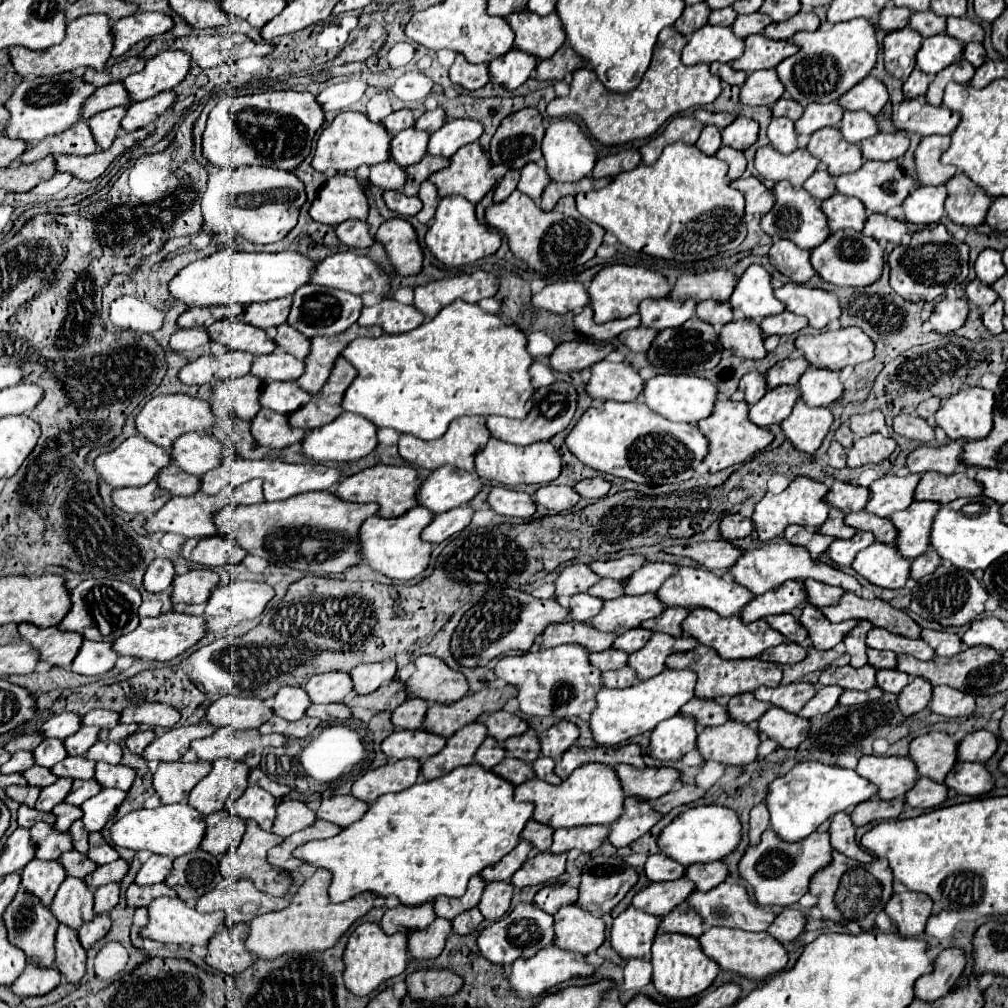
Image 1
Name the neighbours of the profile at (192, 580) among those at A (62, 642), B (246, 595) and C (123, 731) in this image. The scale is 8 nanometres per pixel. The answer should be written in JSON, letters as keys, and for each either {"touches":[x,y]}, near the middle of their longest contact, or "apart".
{"A":"apart","B":{"touches":[211,592]},"C":"apart"}

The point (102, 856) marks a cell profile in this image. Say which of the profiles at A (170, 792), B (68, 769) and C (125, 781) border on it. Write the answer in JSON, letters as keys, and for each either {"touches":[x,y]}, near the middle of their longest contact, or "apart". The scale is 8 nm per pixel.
{"A":"apart","B":"apart","C":"apart"}

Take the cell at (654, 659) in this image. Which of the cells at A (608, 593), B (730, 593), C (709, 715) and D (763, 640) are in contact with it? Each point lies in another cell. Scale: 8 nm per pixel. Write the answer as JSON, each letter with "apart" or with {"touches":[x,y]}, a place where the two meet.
{"A":"apart","B":"apart","C":"apart","D":{"touches":[691,637]}}

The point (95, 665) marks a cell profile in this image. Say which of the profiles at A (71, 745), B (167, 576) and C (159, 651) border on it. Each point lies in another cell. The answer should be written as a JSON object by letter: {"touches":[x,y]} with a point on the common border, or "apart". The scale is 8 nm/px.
{"A":"apart","B":"apart","C":{"touches":[115,650]}}

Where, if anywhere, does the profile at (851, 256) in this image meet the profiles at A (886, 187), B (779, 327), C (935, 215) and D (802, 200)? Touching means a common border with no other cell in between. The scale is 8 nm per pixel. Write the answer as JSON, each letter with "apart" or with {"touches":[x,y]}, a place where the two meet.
{"A":"apart","B":"apart","C":"apart","D":{"touches":[821,242]}}

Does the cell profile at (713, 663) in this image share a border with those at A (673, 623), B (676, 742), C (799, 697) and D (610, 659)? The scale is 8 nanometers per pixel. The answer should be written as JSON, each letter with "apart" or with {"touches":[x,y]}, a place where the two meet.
{"A":"apart","B":"apart","C":{"touches":[767,687]},"D":"apart"}

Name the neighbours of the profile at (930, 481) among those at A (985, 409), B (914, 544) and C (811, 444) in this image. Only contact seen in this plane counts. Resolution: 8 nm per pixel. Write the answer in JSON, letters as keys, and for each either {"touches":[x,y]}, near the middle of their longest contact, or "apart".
{"A":"apart","B":{"touches":[928,500]},"C":"apart"}

